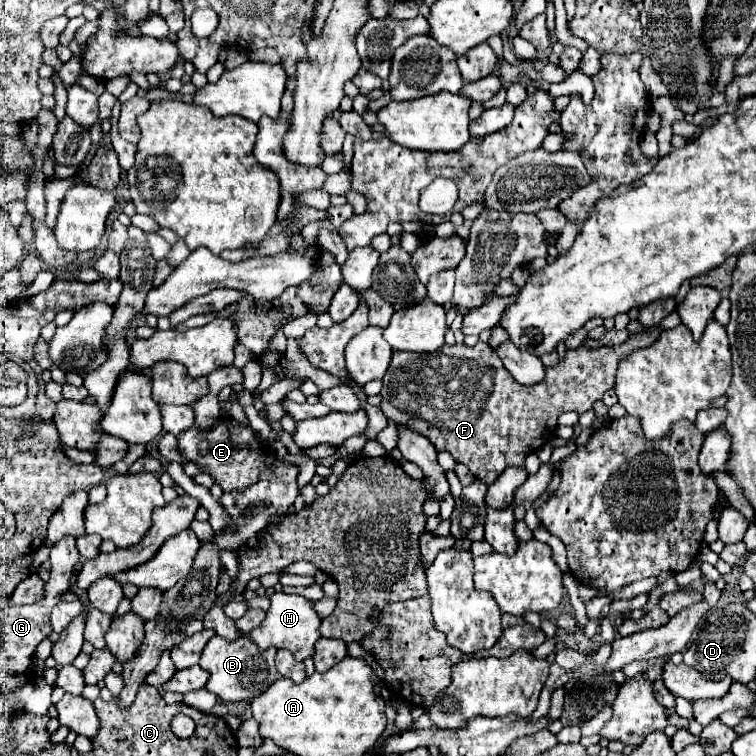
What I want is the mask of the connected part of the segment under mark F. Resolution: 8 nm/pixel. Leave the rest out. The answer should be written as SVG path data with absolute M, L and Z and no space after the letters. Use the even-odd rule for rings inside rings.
M654 328L654 330L648 330L646 334L630 336L624 344L618 344L618 346L600 346L600 348L578 346L576 350L566 350L564 358L560 358L560 362L556 366L546 368L546 378L534 386L518 384L512 378L512 374L504 368L498 354L484 342L478 342L474 346L468 346L464 342L454 344L454 346L446 344L438 354L394 352L390 370L382 378L384 388L382 388L380 408L388 420L402 422L404 426L410 426L412 430L426 434L426 438L430 438L430 442L434 442L436 450L450 452L454 456L454 460L466 464L476 478L482 478L482 482L492 484L506 466L522 466L524 458L530 452L538 450L552 438L552 434L558 426L560 414L564 414L568 410L576 410L582 414L594 402L602 400L602 396L614 386L614 374L616 374L618 360L638 348L650 346L658 338L658 332L660 332L660 328ZM582 360L608 360L608 374L606 374L606 366L604 366L604 370L600 368L600 372L598 372L598 364L596 364L596 374L592 374L594 370L592 368L588 370L588 364L584 368L584 364L580 364Z

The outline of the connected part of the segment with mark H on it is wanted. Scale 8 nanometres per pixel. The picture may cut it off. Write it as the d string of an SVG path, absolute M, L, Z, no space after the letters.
M274 592L270 600L272 604L266 612L264 622L258 628L254 628L254 632L250 632L248 636L260 650L266 650L270 646L288 648L296 660L310 658L314 654L314 644L320 638L320 624L322 624L322 618L314 610L314 602L298 594L286 594L286 592Z

